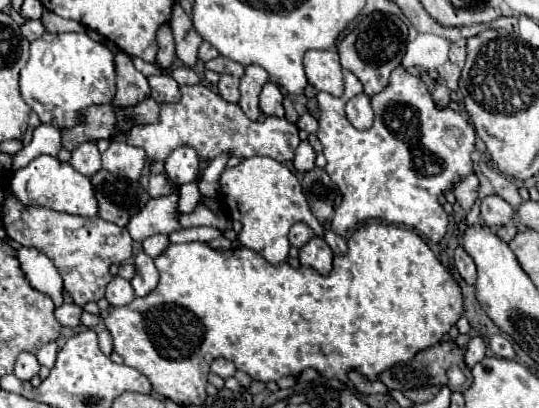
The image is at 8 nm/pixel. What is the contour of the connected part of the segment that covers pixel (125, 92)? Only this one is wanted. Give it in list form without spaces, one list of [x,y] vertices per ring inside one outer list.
[[[124,52],[116,54],[116,72],[118,72],[118,82],[116,82],[118,92],[112,100],[112,106],[128,108],[150,96],[150,86],[146,82],[146,76],[134,68],[132,60]]]

